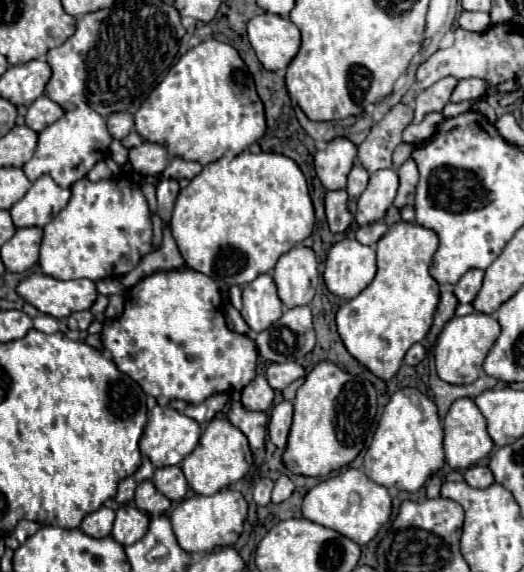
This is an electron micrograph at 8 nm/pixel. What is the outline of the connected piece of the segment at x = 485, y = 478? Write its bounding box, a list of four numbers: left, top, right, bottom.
[463,464,495,488]

